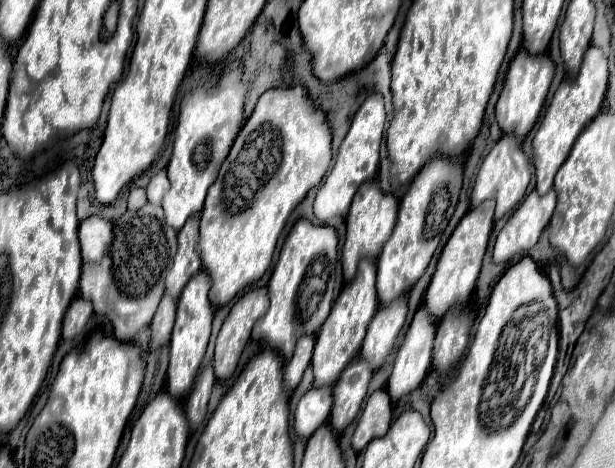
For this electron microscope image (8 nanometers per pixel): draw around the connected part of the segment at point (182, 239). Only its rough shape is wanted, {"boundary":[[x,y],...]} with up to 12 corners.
{"boundary":[[190,217],[178,233],[166,293],[178,299],[184,285],[202,269],[198,221]]}

